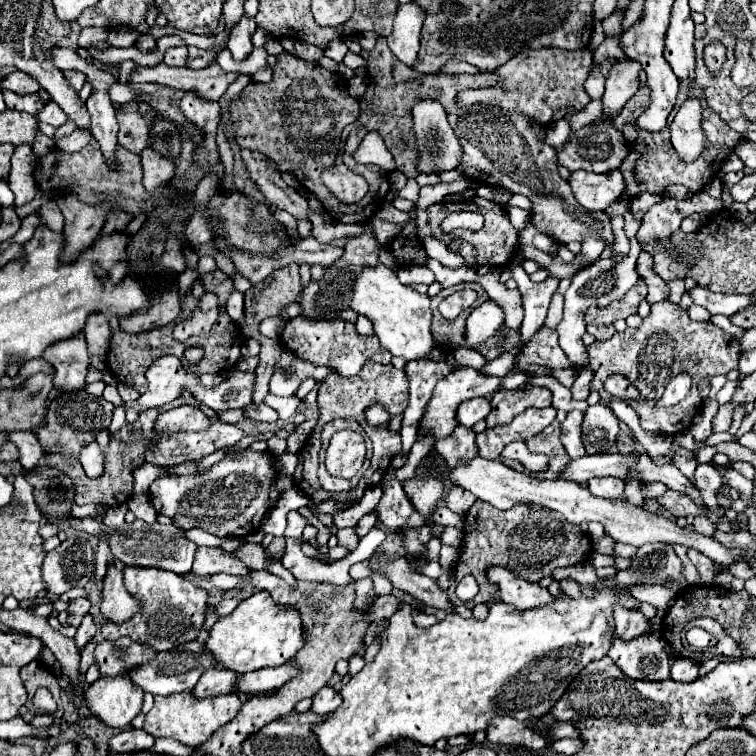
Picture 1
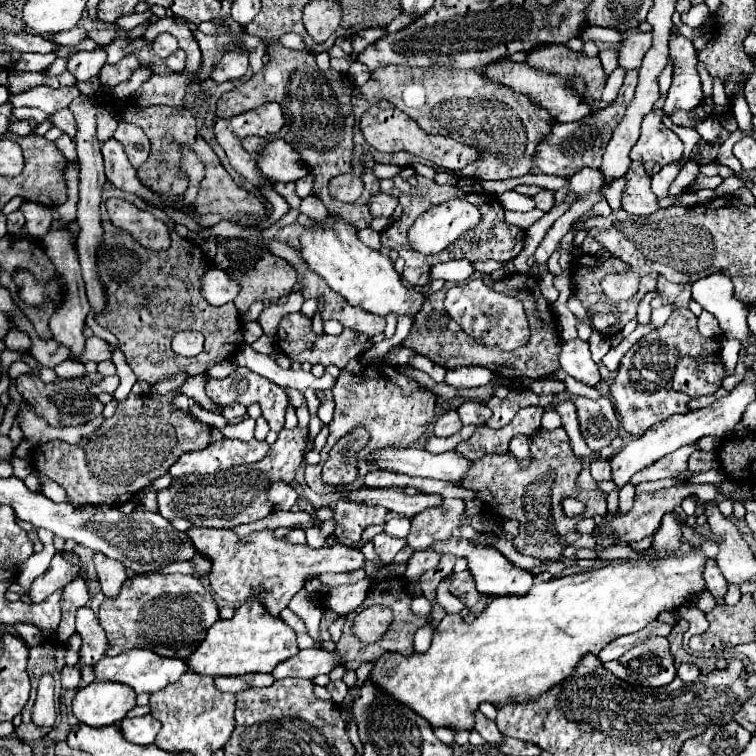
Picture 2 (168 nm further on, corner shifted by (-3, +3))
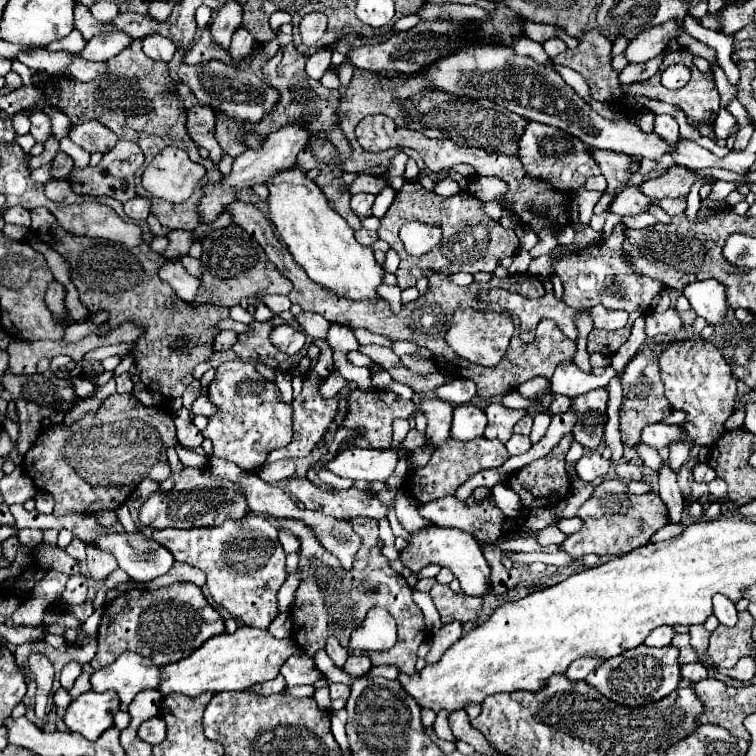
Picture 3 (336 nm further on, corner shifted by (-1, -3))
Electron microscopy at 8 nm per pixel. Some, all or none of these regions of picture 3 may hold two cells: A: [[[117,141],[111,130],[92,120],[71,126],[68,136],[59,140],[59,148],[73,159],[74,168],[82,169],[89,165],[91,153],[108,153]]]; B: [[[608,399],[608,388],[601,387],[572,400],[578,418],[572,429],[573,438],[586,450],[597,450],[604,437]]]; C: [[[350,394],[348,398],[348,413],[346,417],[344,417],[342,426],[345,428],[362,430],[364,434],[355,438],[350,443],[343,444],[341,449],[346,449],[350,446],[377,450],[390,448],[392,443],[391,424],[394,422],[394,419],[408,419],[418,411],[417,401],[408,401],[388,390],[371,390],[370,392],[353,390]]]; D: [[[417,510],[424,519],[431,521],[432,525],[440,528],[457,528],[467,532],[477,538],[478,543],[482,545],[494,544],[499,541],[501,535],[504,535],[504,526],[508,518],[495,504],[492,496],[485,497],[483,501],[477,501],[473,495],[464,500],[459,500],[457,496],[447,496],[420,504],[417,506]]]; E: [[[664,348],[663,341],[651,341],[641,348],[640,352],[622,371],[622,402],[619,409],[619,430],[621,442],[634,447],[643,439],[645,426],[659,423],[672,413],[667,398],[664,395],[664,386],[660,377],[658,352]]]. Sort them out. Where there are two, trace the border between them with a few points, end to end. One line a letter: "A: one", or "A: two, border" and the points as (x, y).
A: two, border (67, 136), (78, 145), (89, 154)
B: one
C: one
D: one
E: one

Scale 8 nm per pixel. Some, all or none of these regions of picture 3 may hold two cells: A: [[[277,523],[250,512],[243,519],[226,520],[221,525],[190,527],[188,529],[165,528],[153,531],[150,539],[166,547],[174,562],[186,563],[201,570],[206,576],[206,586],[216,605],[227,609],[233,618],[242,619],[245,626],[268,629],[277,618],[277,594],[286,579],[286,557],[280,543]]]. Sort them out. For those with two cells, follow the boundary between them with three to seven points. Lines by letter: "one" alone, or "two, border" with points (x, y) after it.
A: one

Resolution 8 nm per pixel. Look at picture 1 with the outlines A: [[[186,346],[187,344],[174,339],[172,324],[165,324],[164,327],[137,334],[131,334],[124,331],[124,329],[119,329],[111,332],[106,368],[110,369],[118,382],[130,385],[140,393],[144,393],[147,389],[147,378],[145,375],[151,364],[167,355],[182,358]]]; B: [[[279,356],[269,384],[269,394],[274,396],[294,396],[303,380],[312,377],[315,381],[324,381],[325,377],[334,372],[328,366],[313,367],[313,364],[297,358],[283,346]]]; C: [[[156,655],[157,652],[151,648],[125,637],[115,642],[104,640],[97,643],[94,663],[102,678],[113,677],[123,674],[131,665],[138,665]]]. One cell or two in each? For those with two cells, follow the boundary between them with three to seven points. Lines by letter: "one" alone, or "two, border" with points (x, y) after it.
A: one
B: one
C: one

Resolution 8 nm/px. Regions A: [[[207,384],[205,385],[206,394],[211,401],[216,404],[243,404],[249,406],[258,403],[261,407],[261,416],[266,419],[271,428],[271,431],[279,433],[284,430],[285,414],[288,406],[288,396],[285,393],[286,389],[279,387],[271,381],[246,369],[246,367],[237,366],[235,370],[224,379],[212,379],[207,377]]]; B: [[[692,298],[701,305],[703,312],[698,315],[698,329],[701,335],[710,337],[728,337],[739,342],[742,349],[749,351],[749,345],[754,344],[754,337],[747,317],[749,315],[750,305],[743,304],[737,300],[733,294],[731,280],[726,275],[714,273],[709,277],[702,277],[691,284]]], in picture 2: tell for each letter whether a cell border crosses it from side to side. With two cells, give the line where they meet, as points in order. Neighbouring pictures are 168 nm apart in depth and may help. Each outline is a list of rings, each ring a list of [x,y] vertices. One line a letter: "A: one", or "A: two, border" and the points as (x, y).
A: one
B: two, border (704, 310), (710, 312), (715, 317), (723, 336)

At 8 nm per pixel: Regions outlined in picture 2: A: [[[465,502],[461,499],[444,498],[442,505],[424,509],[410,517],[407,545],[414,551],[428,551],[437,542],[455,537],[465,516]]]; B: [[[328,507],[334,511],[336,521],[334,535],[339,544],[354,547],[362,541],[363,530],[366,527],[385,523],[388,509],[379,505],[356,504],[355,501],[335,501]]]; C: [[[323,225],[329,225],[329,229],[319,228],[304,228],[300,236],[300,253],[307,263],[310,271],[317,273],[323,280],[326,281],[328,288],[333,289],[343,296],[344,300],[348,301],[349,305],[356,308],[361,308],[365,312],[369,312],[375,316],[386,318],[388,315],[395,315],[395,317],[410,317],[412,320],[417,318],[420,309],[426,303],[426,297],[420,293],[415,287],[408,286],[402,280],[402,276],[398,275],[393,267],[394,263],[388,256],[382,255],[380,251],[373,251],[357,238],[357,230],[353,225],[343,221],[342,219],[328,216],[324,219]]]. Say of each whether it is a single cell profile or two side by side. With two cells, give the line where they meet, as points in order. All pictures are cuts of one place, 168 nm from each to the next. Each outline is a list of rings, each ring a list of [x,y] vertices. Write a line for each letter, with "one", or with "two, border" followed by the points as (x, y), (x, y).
A: one
B: one
C: one

